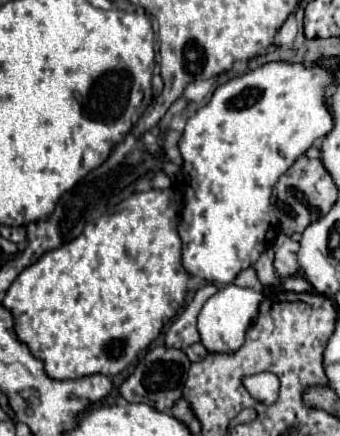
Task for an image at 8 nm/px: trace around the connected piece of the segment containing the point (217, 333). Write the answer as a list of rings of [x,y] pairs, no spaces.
[[[234,284],[222,286],[200,310],[198,314],[198,332],[202,338],[202,344],[208,352],[212,350],[236,350],[240,342],[244,342],[244,330],[252,324],[256,318],[258,304],[264,300],[262,292],[254,288],[240,288]]]

